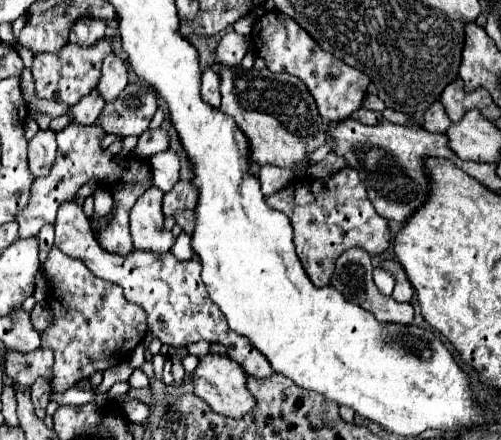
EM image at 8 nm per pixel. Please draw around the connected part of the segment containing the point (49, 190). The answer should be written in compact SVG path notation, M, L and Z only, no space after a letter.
M70 122L66 128L56 132L58 140L58 154L54 160L54 166L48 176L38 178L32 186L30 202L22 212L16 214L16 222L20 226L18 234L20 238L32 238L38 236L38 232L44 224L54 224L58 206L66 200L74 200L76 190L80 190L82 184L96 178L98 186L105 188L113 197L115 214L114 220L103 230L95 233L98 244L114 254L128 254L132 252L132 240L128 230L128 218L134 202L138 196L152 186L152 172L150 172L150 160L148 158L136 158L132 154L126 154L122 160L116 160L122 152L122 140L114 142L110 148L100 148L100 140L104 136L104 130L100 126L80 126Z

